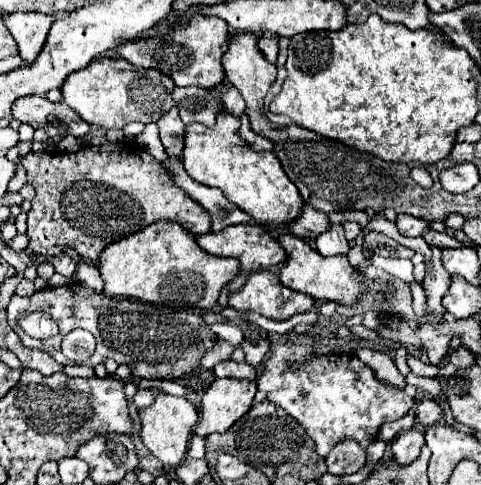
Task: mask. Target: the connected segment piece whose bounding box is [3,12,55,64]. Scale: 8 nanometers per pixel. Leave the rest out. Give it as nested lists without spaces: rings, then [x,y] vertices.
[[[5,14],[3,22],[7,26],[7,30],[11,32],[11,36],[15,38],[17,46],[19,46],[19,56],[23,60],[23,64],[31,64],[35,62],[35,58],[39,56],[39,50],[43,50],[49,28],[53,24],[55,18],[47,16],[47,14]]]

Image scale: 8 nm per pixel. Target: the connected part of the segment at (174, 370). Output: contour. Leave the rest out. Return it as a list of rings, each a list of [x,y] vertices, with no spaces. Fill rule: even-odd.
[[[67,284],[61,288],[45,288],[35,292],[31,298],[13,296],[9,306],[9,324],[19,334],[21,342],[29,348],[39,348],[51,354],[57,362],[69,364],[69,360],[61,354],[61,340],[67,332],[75,328],[89,330],[97,342],[97,364],[113,358],[117,364],[127,364],[131,374],[137,378],[149,380],[181,380],[187,378],[195,368],[199,368],[199,360],[207,350],[215,344],[215,334],[203,322],[197,312],[177,312],[167,306],[155,306],[149,302],[129,300],[129,298],[111,298],[105,294],[97,294],[93,288],[83,284]],[[29,312],[49,312],[53,320],[59,324],[59,334],[49,340],[29,338],[21,326],[17,324],[19,314]]]

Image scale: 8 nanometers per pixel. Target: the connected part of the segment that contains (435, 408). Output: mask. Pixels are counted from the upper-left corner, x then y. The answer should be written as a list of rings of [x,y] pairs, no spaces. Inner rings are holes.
[[[421,400],[417,404],[415,420],[421,426],[431,426],[431,424],[437,424],[441,420],[441,414],[443,414],[443,410],[435,400]]]

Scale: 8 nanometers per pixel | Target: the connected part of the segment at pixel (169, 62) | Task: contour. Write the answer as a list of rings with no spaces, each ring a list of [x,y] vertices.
[[[195,16],[189,24],[179,24],[165,36],[153,36],[145,40],[125,42],[117,48],[117,54],[139,68],[157,68],[171,76],[177,86],[199,86],[215,88],[225,80],[225,70],[221,64],[223,54],[229,48],[229,26],[219,18]]]

